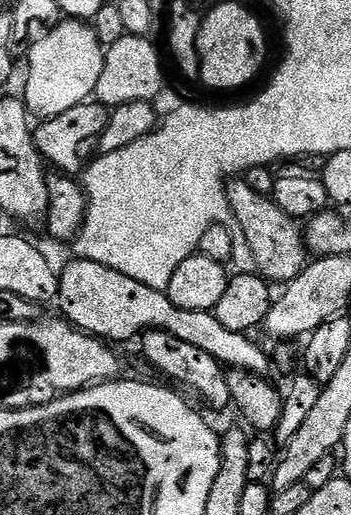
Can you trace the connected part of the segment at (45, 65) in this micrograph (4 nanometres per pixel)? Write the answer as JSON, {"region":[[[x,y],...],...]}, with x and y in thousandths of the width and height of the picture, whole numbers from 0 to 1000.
{"region":[[[191,37],[108,70],[83,97],[71,198],[91,225],[114,233],[148,231],[268,186],[276,157],[288,157],[299,105],[299,93],[271,70],[268,50],[219,37]]]}

